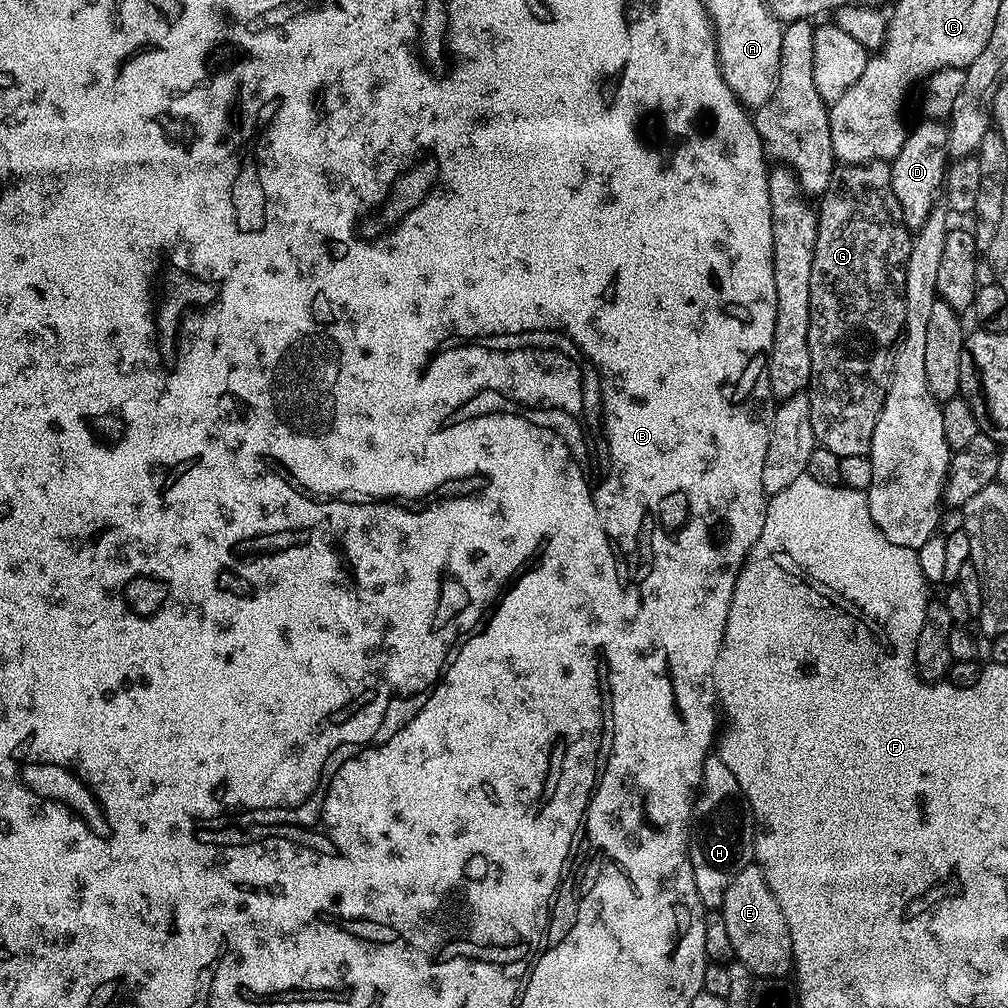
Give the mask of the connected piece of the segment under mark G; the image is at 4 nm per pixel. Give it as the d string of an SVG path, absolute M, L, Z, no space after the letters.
M875 160L869 164L840 164L832 169L830 186L826 186L823 196L818 200L818 215L816 229L818 238L814 246L814 266L810 270L810 382L807 386L808 401L810 402L810 426L814 426L816 443L821 449L833 452L836 458L858 454L866 456L871 453L874 426L880 417L884 399L888 393L888 382L892 379L892 362L894 349L904 331L904 279L906 278L906 262L910 254L913 233L904 224L902 206L898 206L898 198L894 198L894 186L890 182L892 165L886 160Z

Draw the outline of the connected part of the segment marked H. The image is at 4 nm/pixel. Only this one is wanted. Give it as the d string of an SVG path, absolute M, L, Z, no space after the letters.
M709 754L704 759L702 778L696 794L696 803L692 805L692 823L688 826L688 857L694 870L694 886L698 886L698 898L705 909L723 909L726 890L730 882L743 868L753 863L754 853L758 847L758 821L752 816L752 807L730 766L722 762L718 754Z

